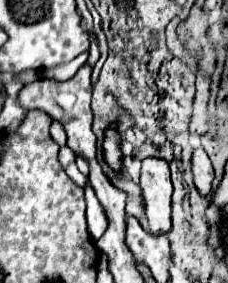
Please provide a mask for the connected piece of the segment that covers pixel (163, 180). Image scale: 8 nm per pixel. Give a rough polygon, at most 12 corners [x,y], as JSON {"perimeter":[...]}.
{"perimeter":[[142,160],[142,186],[150,232],[166,234],[172,182],[168,162]]}

